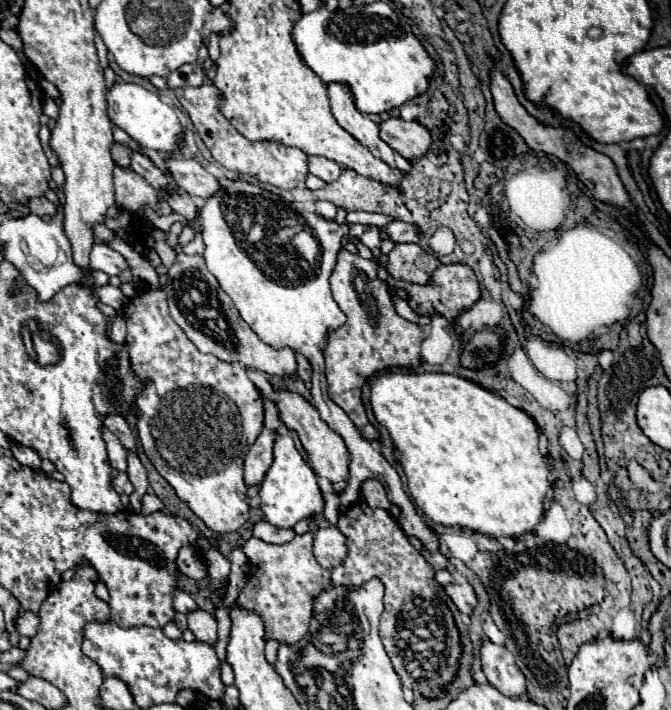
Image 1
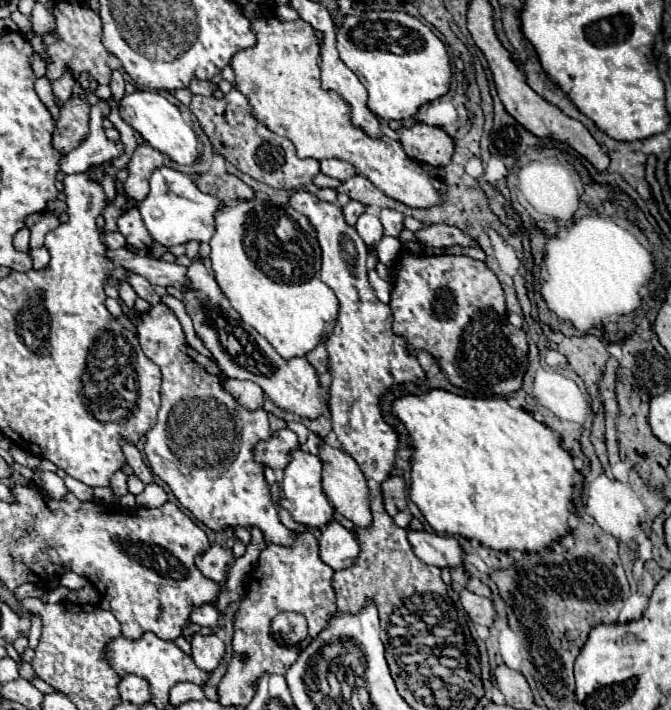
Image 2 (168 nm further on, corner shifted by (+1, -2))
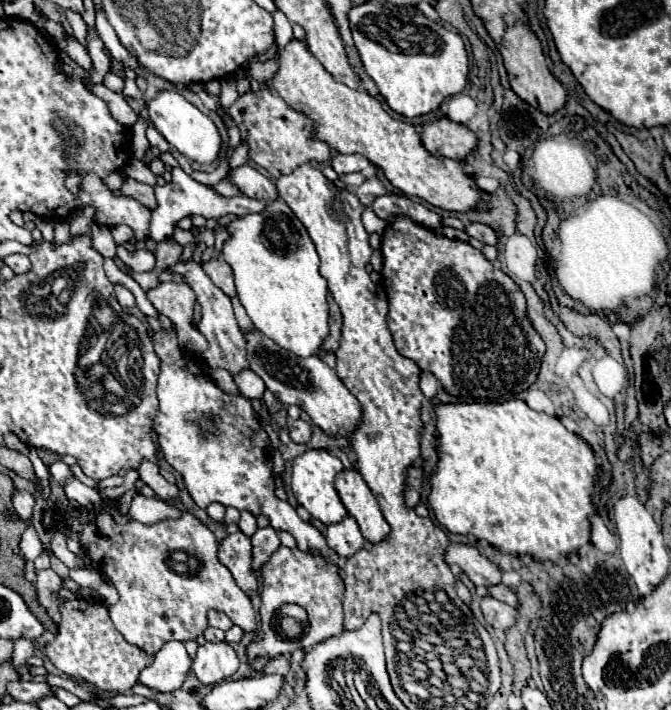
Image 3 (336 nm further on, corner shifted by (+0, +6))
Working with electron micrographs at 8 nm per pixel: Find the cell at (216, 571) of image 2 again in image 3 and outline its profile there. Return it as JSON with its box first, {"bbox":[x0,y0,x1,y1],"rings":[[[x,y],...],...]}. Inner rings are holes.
{"bbox":[219,531,257,595],"rings":[[[235,531],[219,543],[219,561],[233,573],[233,579],[247,595],[257,593],[257,575],[251,565],[253,545],[243,531]]]}

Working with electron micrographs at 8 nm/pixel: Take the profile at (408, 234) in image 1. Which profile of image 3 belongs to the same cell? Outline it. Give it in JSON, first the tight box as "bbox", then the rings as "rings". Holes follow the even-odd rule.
{"bbox":[465,223,499,245],"rings":[[[471,223],[465,227],[465,231],[485,245],[497,245],[497,241],[499,241],[499,233],[487,225],[481,225],[481,223]]]}

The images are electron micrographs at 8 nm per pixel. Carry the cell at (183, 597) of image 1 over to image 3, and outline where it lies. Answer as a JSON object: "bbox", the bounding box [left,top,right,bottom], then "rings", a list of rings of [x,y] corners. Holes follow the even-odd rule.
{"bbox":[209,611,233,631],"rings":[[[211,611],[209,613],[209,625],[211,627],[217,627],[221,631],[227,631],[233,627],[233,621],[225,615],[225,613],[219,613],[219,611]]]}

